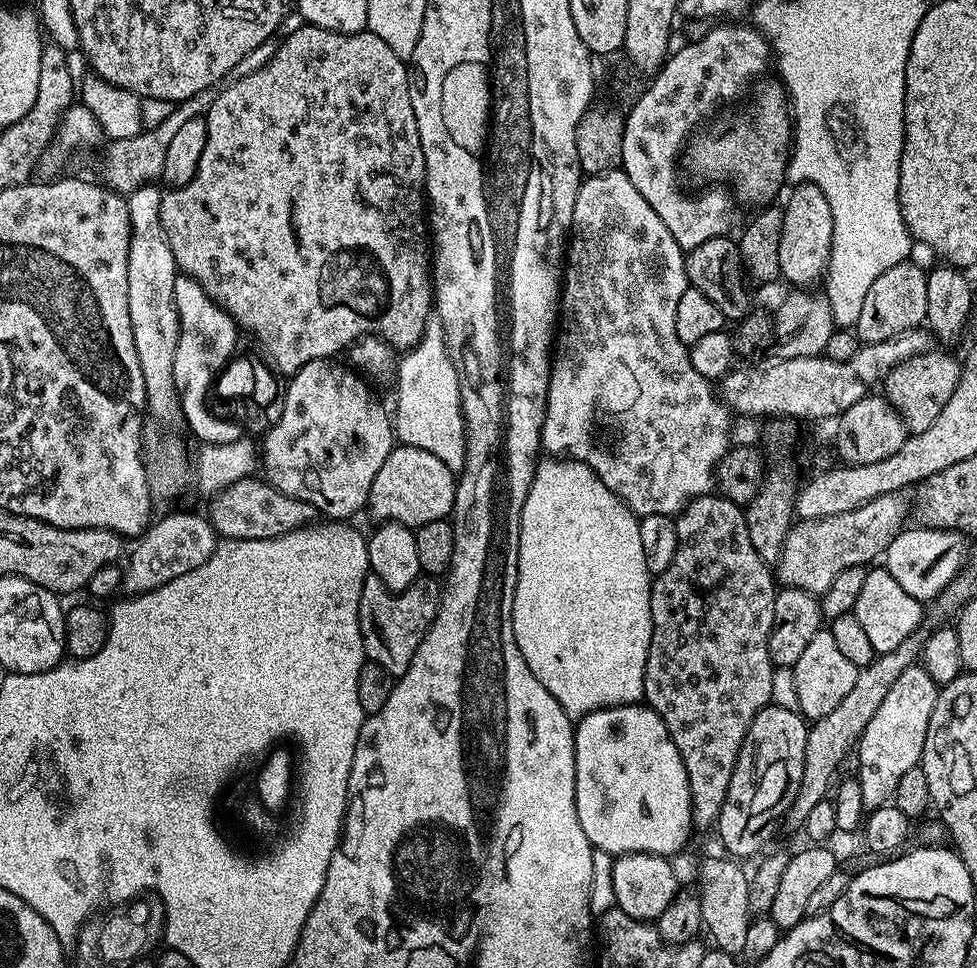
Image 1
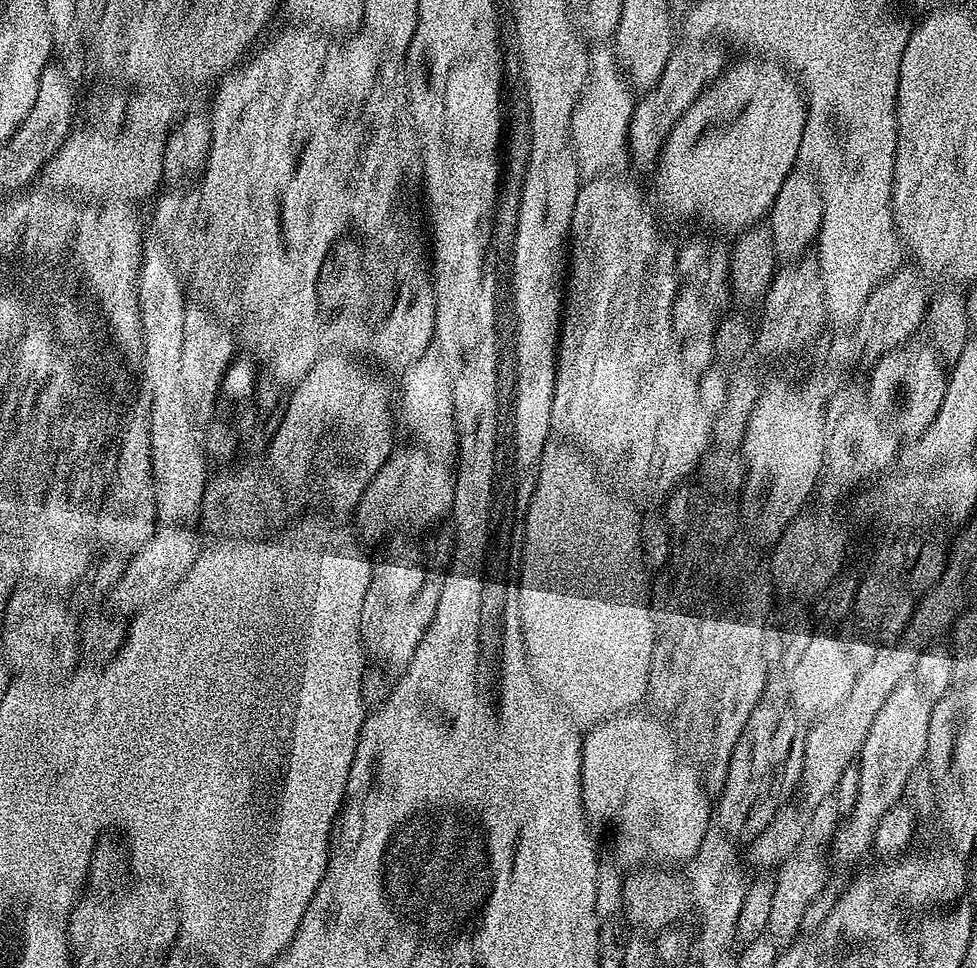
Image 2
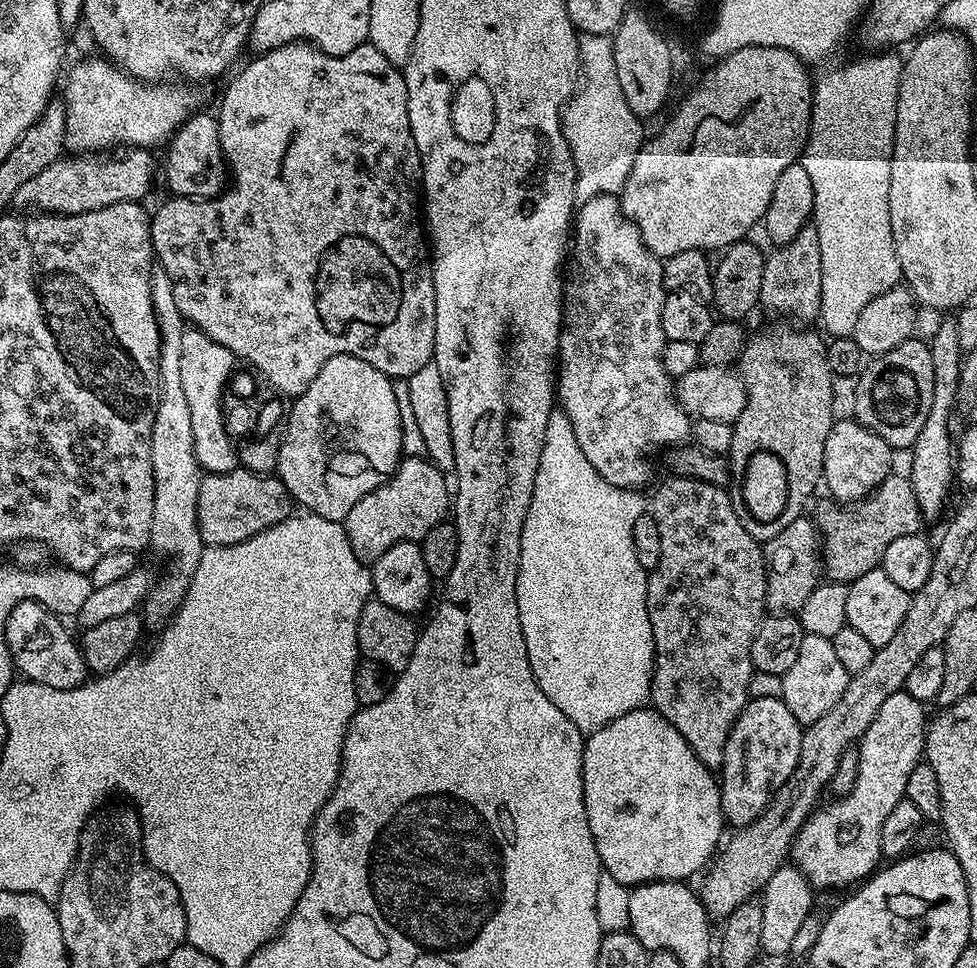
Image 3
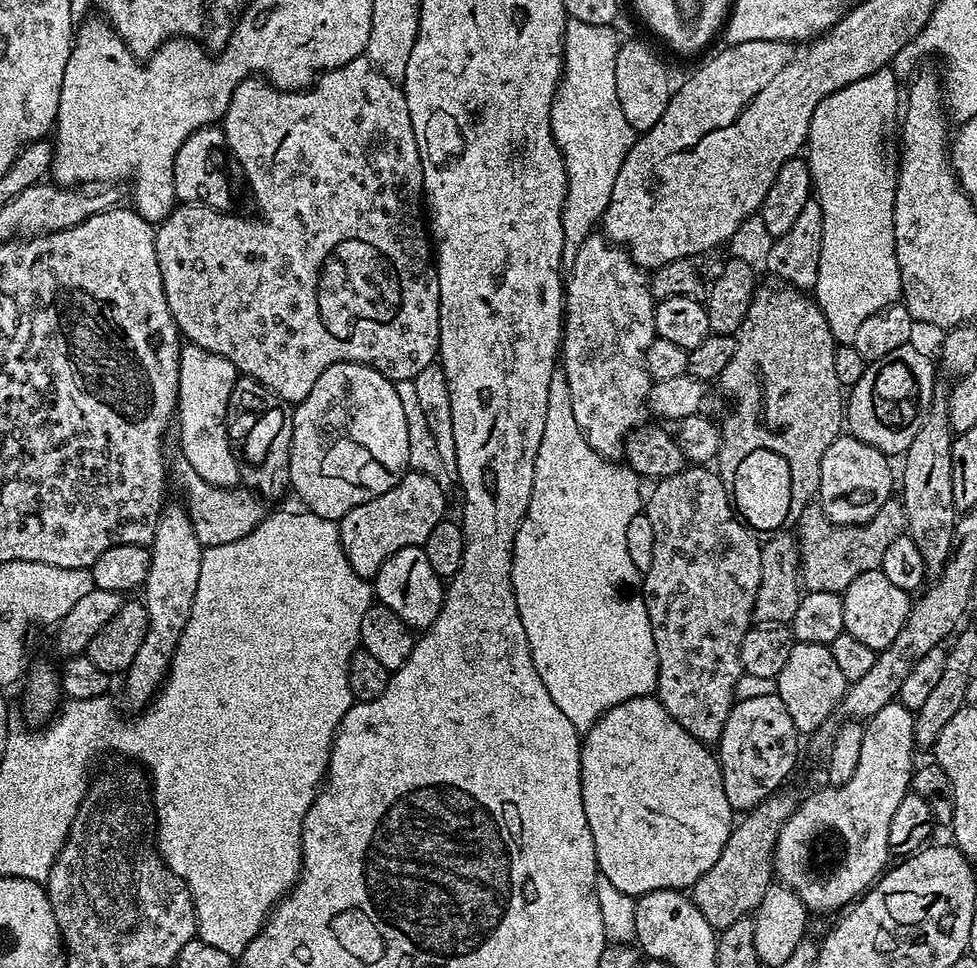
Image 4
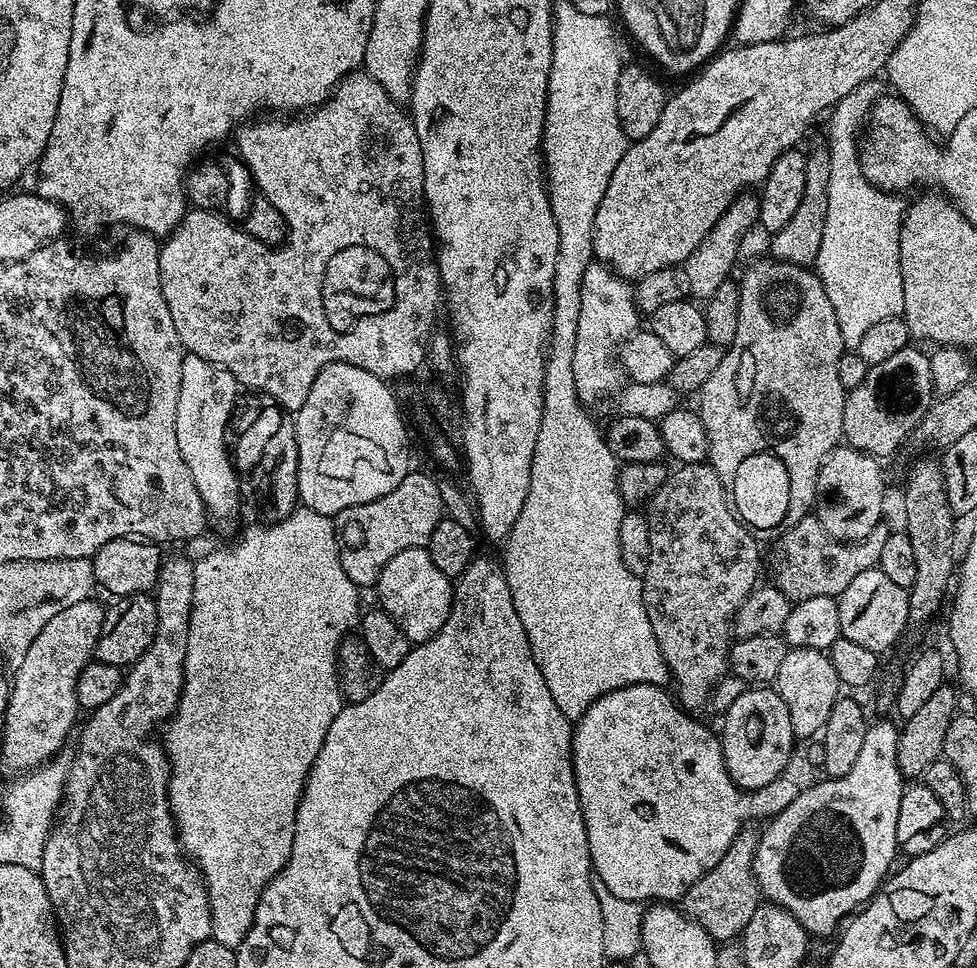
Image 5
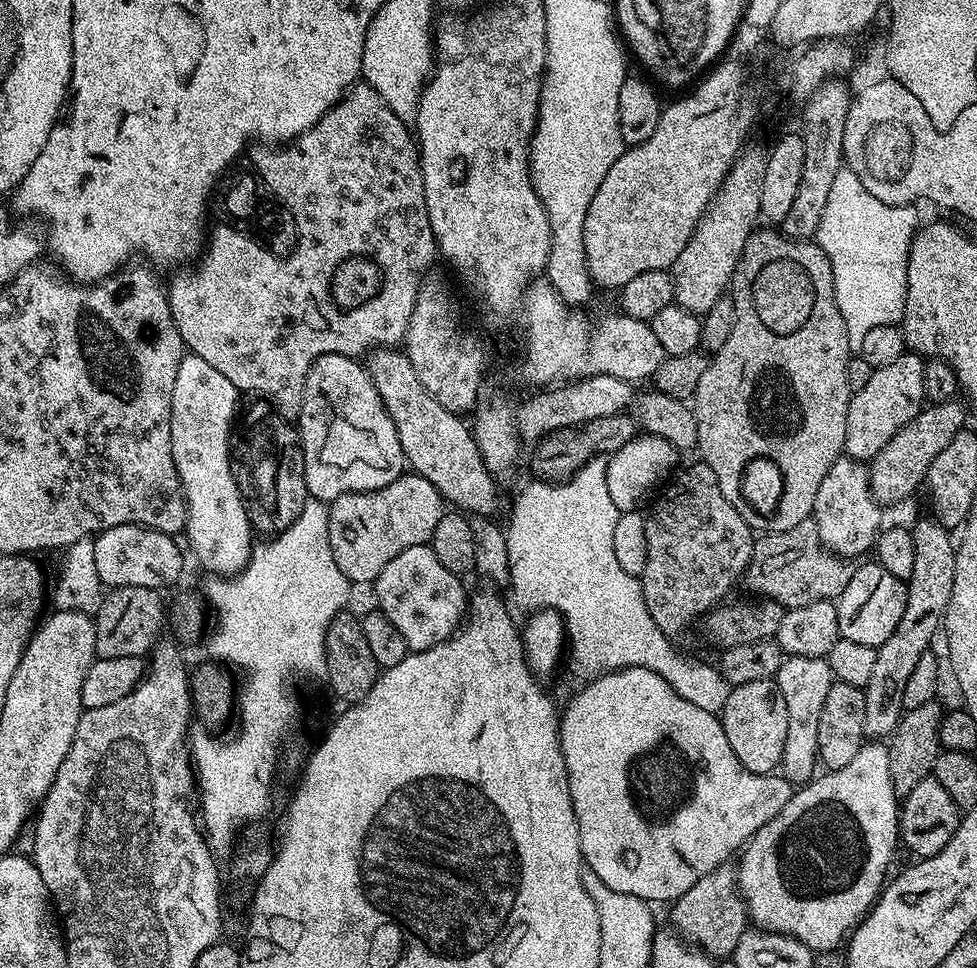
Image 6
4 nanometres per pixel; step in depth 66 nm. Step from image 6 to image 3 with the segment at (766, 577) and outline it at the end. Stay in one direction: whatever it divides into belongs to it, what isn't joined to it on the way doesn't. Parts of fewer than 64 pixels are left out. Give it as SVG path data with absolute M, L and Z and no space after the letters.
M893 474L886 477L865 500L857 500L854 504L845 506L824 498L824 501L816 508L816 516L814 515L814 527L822 537L823 575L828 580L837 580L840 584L851 584L853 580L862 578L862 574L881 567L886 554L886 546L890 546L890 542L894 542L894 538L917 535L921 531L920 523L922 523L922 517L918 502L914 498L912 481L904 474L900 474L900 476Z

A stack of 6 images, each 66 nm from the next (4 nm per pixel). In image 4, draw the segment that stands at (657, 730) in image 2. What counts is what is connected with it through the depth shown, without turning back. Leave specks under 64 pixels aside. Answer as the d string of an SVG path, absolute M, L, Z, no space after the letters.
M655 695L642 698L630 698L630 702L622 702L614 706L590 731L583 733L580 745L580 777L582 778L582 802L586 806L586 822L590 822L590 834L594 834L594 854L599 875L610 878L610 883L622 890L627 896L642 897L654 890L691 889L692 885L718 862L718 854L722 854L722 846L726 846L726 838L730 838L734 827L734 810L726 798L726 790L720 773L720 762L717 753L709 745L704 744L694 734L690 734L662 706Z

